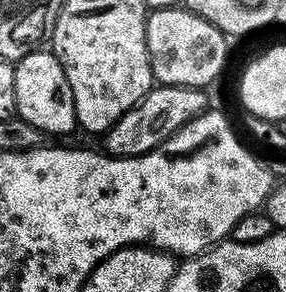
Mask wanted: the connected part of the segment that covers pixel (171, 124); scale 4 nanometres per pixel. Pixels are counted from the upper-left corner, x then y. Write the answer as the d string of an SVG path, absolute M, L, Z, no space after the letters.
M158 84L151 88L148 95L142 99L142 103L136 105L128 114L124 114L101 137L101 147L108 156L143 156L151 152L156 146L160 146L180 126L192 122L192 118L201 116L207 111L208 98L201 88L189 88L188 86L168 86Z

